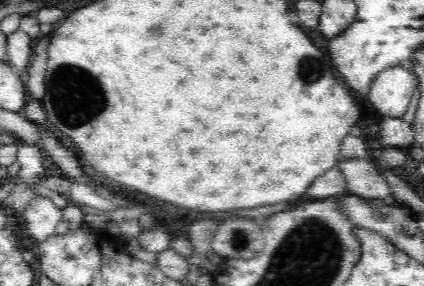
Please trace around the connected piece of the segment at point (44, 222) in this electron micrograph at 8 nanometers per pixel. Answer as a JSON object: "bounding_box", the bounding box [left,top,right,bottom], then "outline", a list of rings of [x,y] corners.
{"bounding_box":[22,196,63,242],"outline":[[[35,196],[22,209],[26,231],[39,242],[45,241],[55,234],[57,225],[63,221],[63,214],[50,198]]]}

